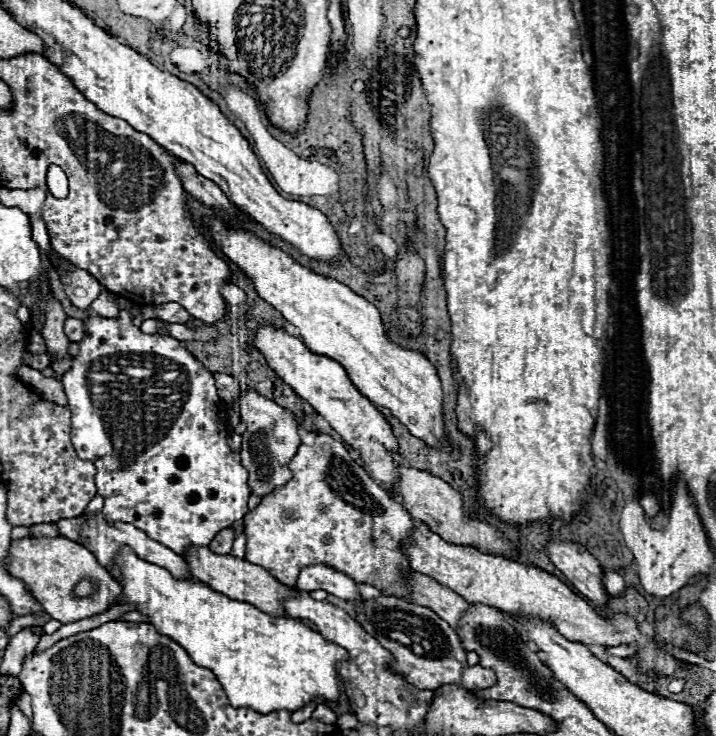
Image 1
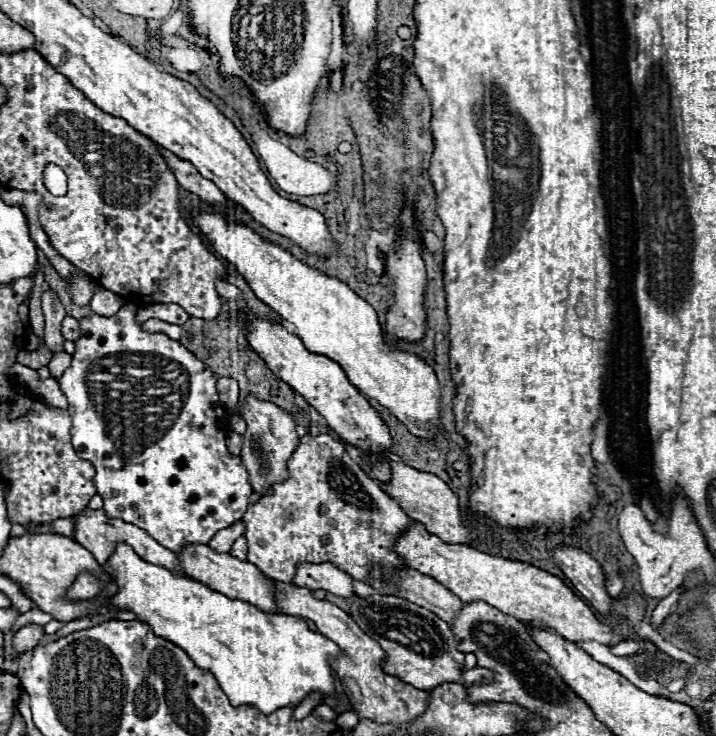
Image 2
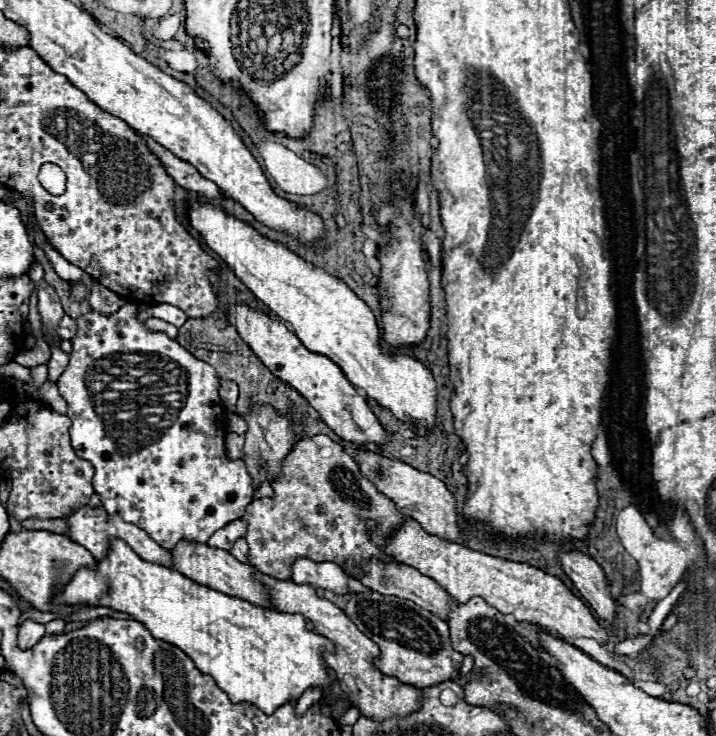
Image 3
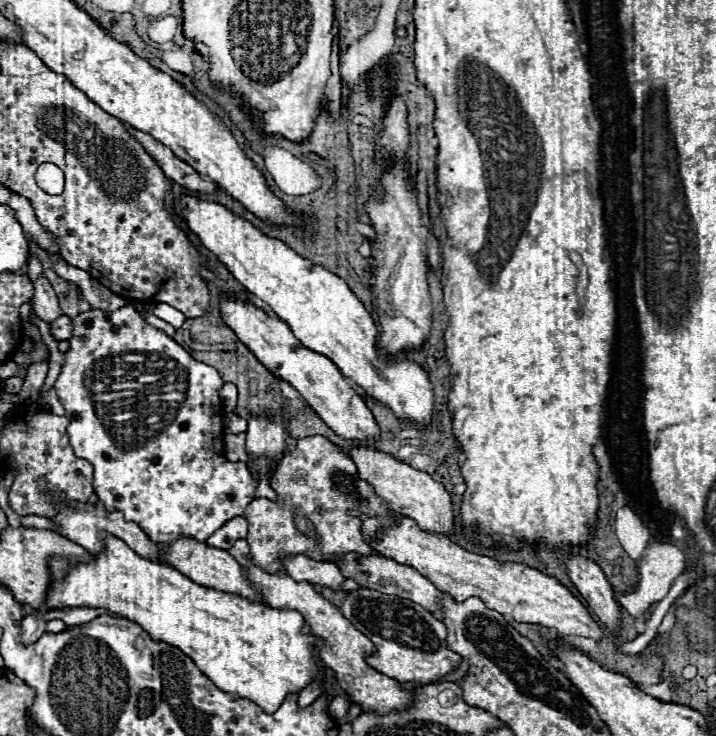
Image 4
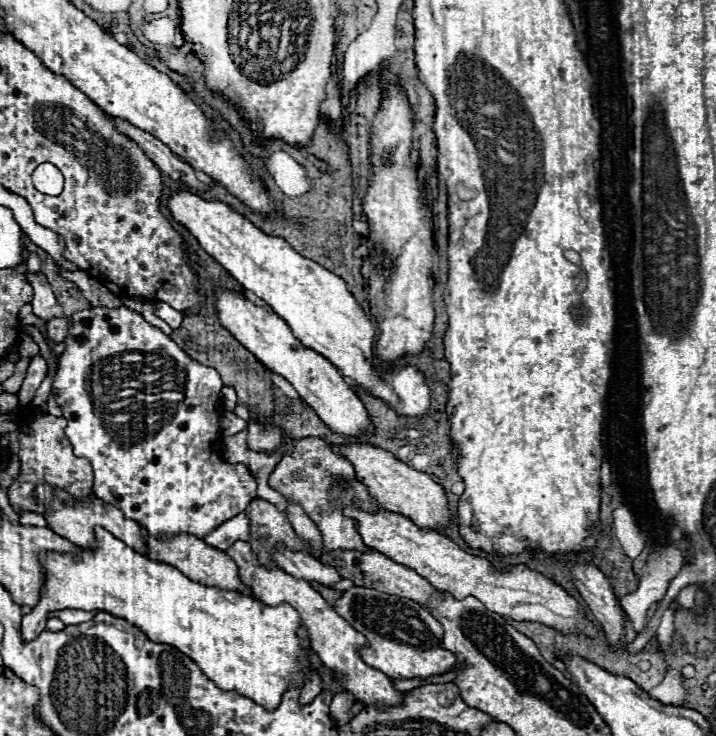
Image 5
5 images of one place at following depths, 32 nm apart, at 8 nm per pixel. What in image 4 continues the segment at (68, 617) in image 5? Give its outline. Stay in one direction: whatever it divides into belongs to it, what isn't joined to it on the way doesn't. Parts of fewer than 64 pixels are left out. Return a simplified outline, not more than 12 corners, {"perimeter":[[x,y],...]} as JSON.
{"perimeter":[[104,608],[50,610],[46,620],[58,618],[66,626],[94,620]]}

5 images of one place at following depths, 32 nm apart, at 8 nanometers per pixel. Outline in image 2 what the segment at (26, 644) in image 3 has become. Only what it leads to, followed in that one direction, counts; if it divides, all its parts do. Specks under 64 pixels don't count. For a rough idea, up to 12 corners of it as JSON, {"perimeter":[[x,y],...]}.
{"perimeter":[[26,624],[16,632],[14,650],[28,652],[44,636],[44,626]]}

